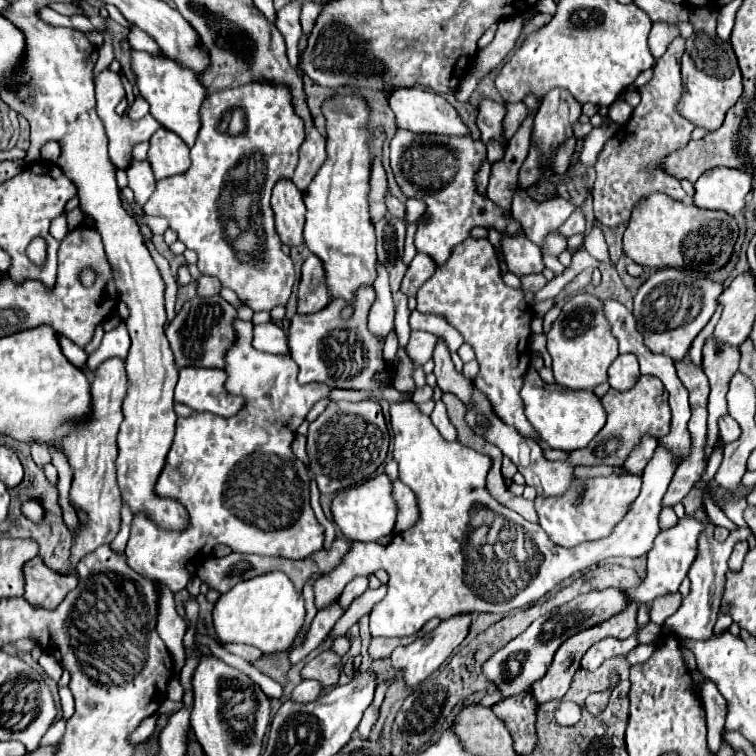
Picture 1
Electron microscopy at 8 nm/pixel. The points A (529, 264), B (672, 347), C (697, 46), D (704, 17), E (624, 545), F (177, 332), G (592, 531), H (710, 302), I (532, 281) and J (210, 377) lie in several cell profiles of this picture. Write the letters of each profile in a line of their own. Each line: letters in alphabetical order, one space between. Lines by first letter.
A
B H
C D
E
F
G
I
J

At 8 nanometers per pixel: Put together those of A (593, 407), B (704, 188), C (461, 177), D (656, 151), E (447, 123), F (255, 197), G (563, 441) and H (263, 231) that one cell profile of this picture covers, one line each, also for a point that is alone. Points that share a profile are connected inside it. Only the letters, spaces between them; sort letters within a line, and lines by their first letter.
A G
B
C
D
E
F H

